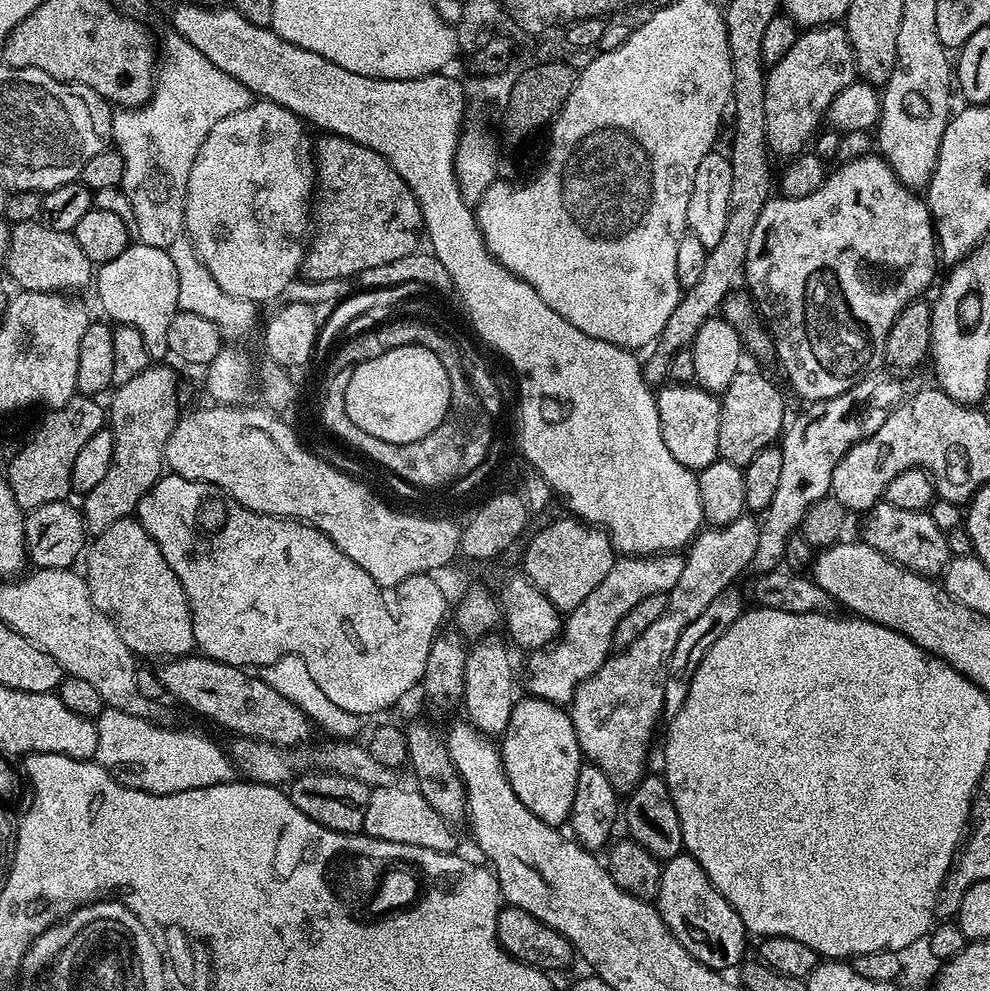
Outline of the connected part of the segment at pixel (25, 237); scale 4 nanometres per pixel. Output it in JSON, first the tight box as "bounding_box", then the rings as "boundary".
{"bounding_box":[6,220,94,292],"boundary":[[[27,220],[21,224],[12,224],[10,228],[12,237],[8,243],[8,258],[6,261],[6,267],[8,267],[8,272],[12,275],[12,280],[17,285],[17,289],[23,290],[25,292],[60,292],[61,290],[68,290],[64,288],[84,288],[93,283],[94,280],[94,265],[86,258],[86,254],[82,254],[82,246],[78,246],[78,242],[74,237],[72,237],[71,232],[59,232],[53,228],[48,227],[47,223],[37,222],[36,220]]]}

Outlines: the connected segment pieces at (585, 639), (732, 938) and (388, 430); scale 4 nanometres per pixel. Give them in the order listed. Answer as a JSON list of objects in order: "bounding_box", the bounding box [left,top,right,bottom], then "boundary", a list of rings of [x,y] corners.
[{"bounding_box":[527,552,685,706],"boundary":[[[665,552],[655,556],[621,555],[610,566],[610,574],[586,594],[580,605],[567,613],[562,624],[562,638],[557,639],[551,647],[542,648],[531,653],[528,660],[527,691],[539,700],[548,700],[552,704],[568,706],[572,703],[572,695],[590,674],[594,674],[608,661],[613,651],[612,639],[614,626],[642,598],[650,598],[650,594],[671,592],[682,575],[685,557],[676,552]]]},{"bounding_box":[654,854,746,970],"boundary":[[[681,854],[663,861],[660,870],[660,889],[654,903],[670,934],[674,934],[676,941],[706,967],[713,970],[728,970],[724,968],[732,968],[745,959],[746,929],[742,918],[738,918],[730,902],[726,902],[726,898],[718,894],[710,878],[706,878],[706,870],[698,866],[693,856]]]},{"bounding_box":[346,344,450,444],"boundary":[[[407,344],[386,350],[386,354],[378,354],[378,358],[370,358],[353,368],[352,377],[346,386],[346,414],[350,414],[350,422],[358,426],[358,430],[366,430],[366,434],[374,434],[374,438],[382,438],[382,442],[405,444],[418,442],[418,438],[426,438],[430,430],[434,430],[446,418],[446,410],[450,405],[450,378],[446,374],[446,366],[430,350],[417,344]]]}]

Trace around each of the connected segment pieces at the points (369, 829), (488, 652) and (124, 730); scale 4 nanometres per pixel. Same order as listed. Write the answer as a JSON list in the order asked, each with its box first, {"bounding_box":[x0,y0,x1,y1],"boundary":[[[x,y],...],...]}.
[{"bounding_box":[363,787,457,853],"boundary":[[[400,787],[374,788],[369,791],[363,835],[406,846],[422,846],[435,852],[455,853],[457,848],[456,836],[452,833],[453,825],[443,820],[438,810],[434,810],[434,806],[430,806],[430,802],[426,802],[426,798],[422,798],[419,792],[415,790],[407,792]]]},{"bounding_box":[462,638,514,738],"boundary":[[[480,638],[476,645],[468,648],[468,657],[464,667],[464,695],[462,708],[465,708],[467,719],[479,732],[489,738],[503,737],[508,729],[510,714],[514,703],[512,696],[512,660],[508,657],[507,643],[499,644],[493,638]]]},{"bounding_box":[95,707,233,796],"boundary":[[[105,707],[95,717],[95,721],[98,730],[95,763],[101,764],[122,786],[169,796],[182,790],[227,784],[233,779],[231,755],[225,749],[223,752],[210,737],[200,732],[187,732],[184,728],[163,728],[156,720],[122,714],[122,710],[109,707]]]}]

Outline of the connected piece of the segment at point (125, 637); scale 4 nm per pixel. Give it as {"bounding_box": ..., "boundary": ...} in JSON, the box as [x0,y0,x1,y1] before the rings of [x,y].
{"bounding_box":[86,518,196,658],"boundary":[[[135,518],[127,520],[119,520],[114,522],[114,526],[110,526],[98,537],[91,541],[90,547],[86,552],[86,560],[88,556],[88,572],[86,571],[86,579],[89,588],[90,598],[93,600],[94,606],[102,611],[116,624],[118,634],[122,634],[122,642],[126,642],[126,646],[137,657],[143,656],[164,656],[160,658],[175,658],[178,656],[189,655],[196,648],[196,639],[194,638],[194,626],[192,625],[192,611],[188,605],[186,598],[186,590],[182,586],[182,582],[178,578],[178,574],[174,574],[174,570],[166,562],[166,558],[162,554],[162,550],[158,550],[158,546],[154,542],[154,538],[150,538],[150,534],[143,528],[140,521]]]}

